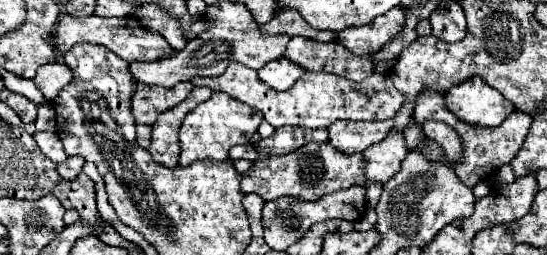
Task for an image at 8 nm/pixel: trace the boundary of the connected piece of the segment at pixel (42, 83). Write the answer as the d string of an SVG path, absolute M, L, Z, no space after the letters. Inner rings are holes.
M53 62L53 64L41 66L37 70L37 76L33 82L43 92L43 96L53 102L53 98L59 96L59 92L71 82L71 78L73 78L73 74L69 74L69 68L65 64Z

